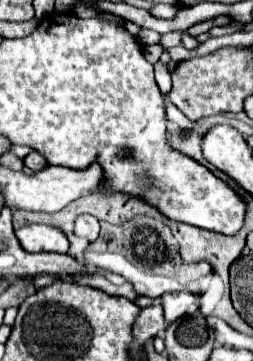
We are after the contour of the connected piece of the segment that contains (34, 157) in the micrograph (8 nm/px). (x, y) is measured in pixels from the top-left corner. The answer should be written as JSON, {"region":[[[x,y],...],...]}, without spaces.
{"region":[[[30,152],[26,158],[24,158],[24,166],[30,168],[30,170],[42,170],[46,166],[46,160],[38,154],[38,152]]]}

